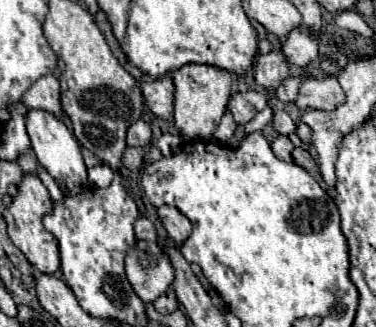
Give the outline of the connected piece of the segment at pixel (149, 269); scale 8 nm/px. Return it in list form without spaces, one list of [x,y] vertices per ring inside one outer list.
[[[138,241],[126,255],[126,277],[136,295],[144,303],[152,303],[170,287],[174,269],[158,243]]]

